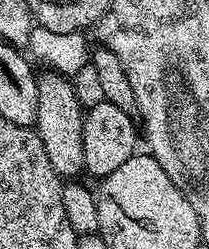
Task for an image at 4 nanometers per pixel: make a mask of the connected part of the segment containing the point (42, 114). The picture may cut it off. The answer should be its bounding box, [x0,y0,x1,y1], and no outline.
[35,74,85,178]

